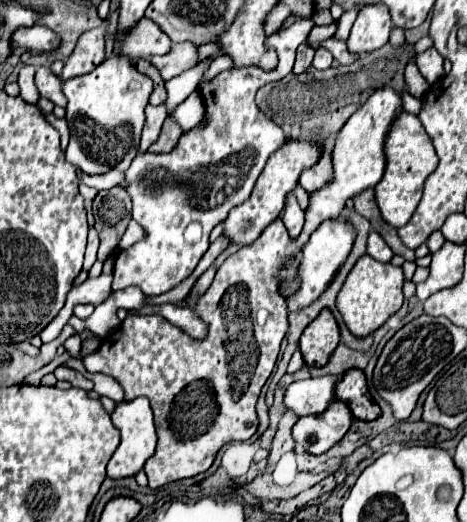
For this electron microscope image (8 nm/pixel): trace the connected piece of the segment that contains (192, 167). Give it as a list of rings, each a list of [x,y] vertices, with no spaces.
[[[303,19],[267,37],[267,47],[279,55],[275,69],[265,71],[251,65],[221,71],[211,81],[203,81],[199,93],[207,109],[205,121],[185,131],[173,151],[145,151],[133,159],[131,167],[123,173],[127,181],[125,189],[133,201],[133,219],[147,231],[147,237],[117,255],[113,291],[137,285],[145,295],[159,295],[177,287],[193,273],[207,251],[211,229],[233,207],[251,197],[253,183],[261,175],[267,159],[287,143],[283,129],[255,105],[255,93],[261,85],[279,81],[291,73],[295,51],[313,25],[313,21]]]

